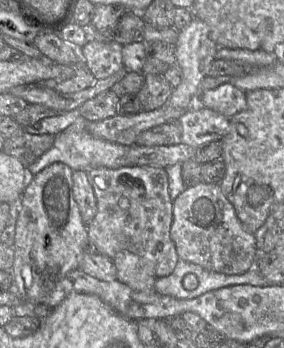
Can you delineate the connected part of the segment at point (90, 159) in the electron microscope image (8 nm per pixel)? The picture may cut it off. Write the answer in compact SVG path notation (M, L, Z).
M79 109L65 114L46 117L40 120L40 123L40 132L36 132L36 135L55 135L55 140L53 146L29 167L32 175L36 175L47 166L56 162L66 164L73 171L80 170L86 173L99 167L117 169L127 166L127 151L129 151L130 146L124 146L92 136L87 131L89 121L81 116Z

